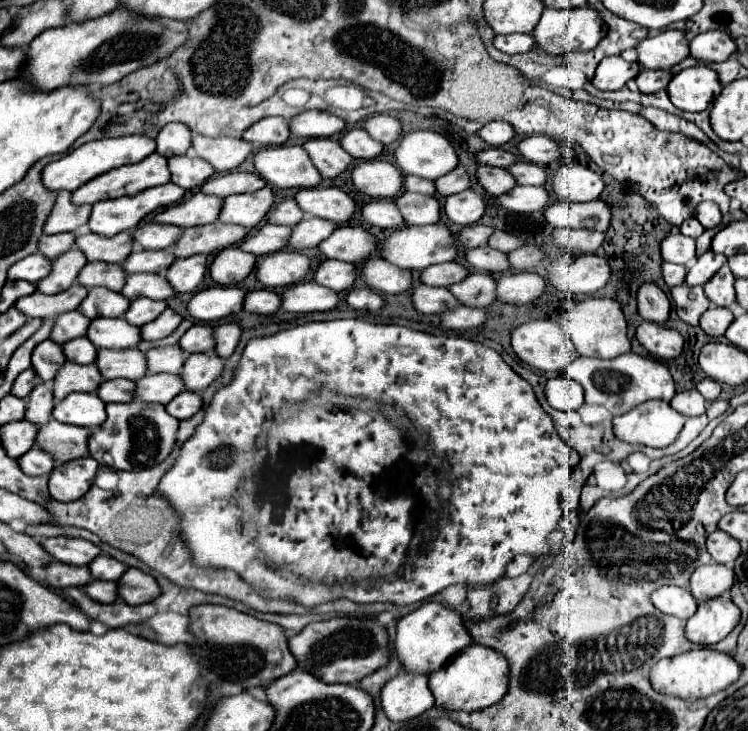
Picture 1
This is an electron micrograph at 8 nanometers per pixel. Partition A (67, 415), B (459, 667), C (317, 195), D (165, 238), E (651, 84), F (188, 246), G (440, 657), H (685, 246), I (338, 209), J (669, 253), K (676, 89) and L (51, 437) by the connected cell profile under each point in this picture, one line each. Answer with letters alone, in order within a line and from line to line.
A
B
C I
D
E
F
G
H J
K
L

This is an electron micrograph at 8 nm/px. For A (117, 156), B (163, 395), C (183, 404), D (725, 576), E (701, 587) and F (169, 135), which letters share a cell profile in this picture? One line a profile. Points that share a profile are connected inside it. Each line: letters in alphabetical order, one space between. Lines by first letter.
A
B
C
D E
F

